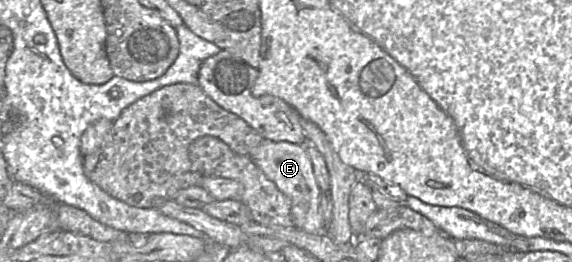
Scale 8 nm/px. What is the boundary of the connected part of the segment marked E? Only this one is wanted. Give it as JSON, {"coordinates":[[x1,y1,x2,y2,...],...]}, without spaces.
{"coordinates":[[263,138,262,142,250,152,249,157,265,176,290,199,293,227,307,233,326,232,320,208,322,192,316,182,305,145,296,145,286,141,273,142]]}

